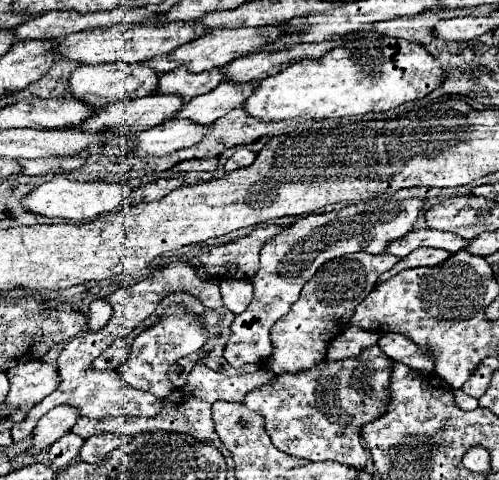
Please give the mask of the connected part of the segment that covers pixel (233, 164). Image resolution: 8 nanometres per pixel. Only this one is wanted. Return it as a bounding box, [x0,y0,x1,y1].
[224,148,254,172]

